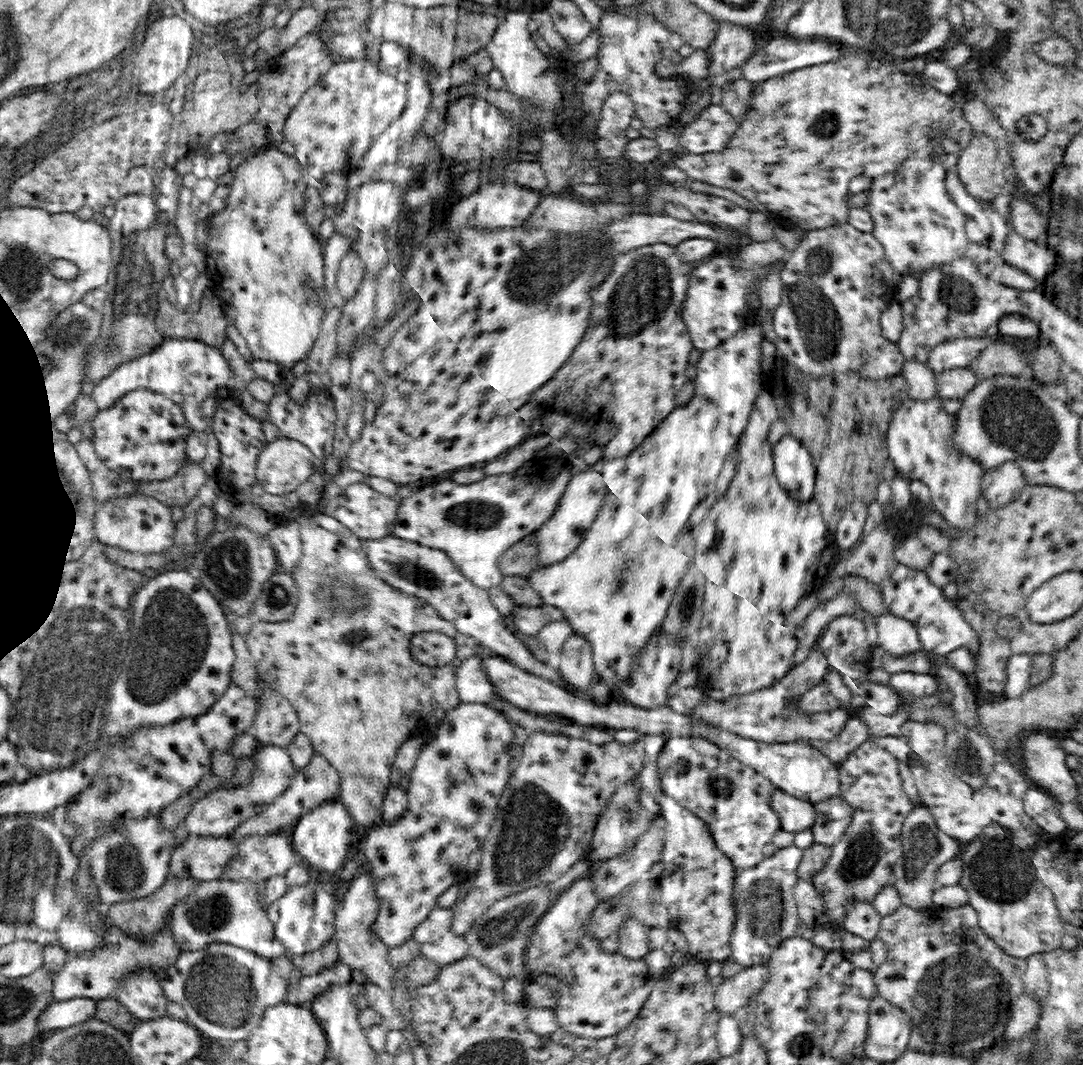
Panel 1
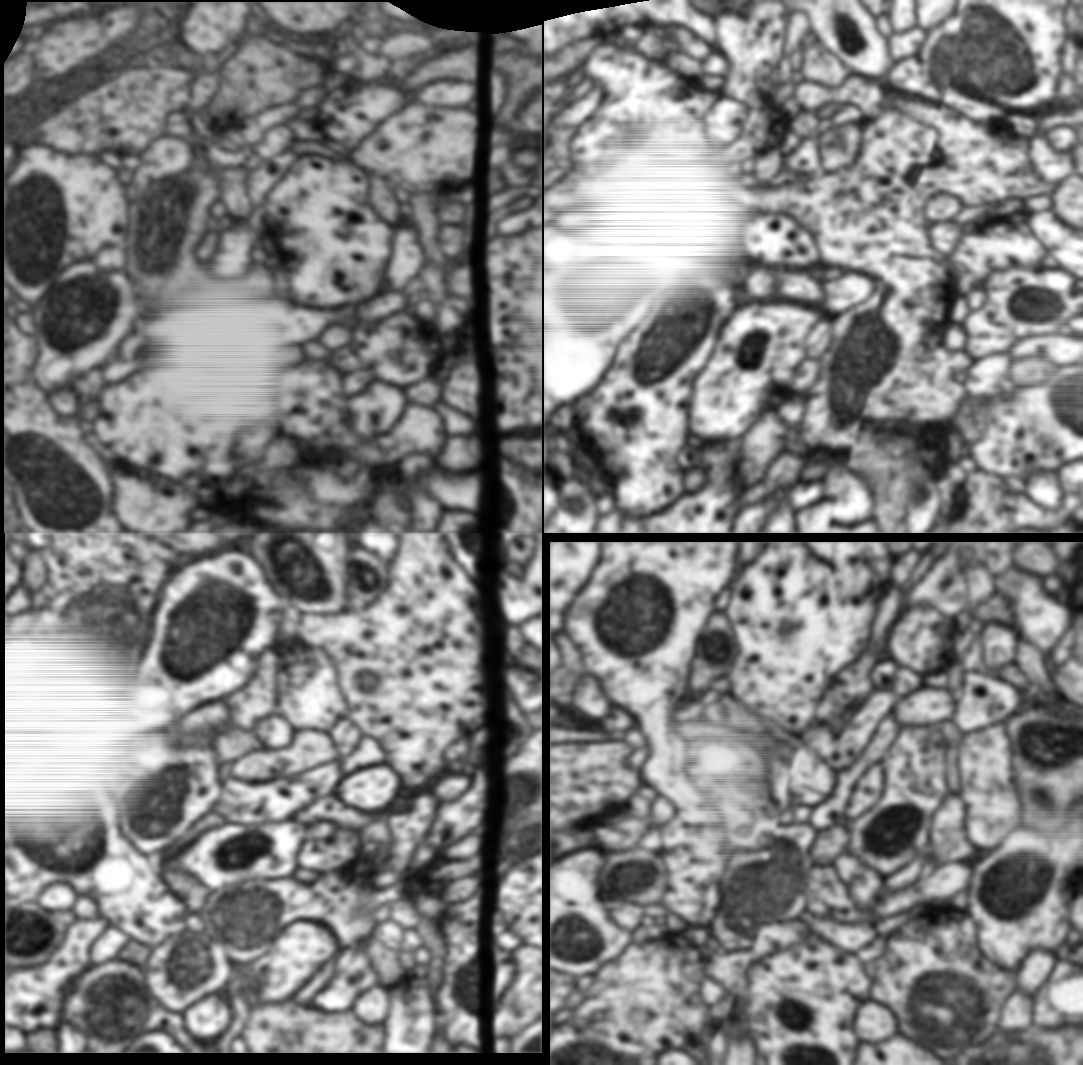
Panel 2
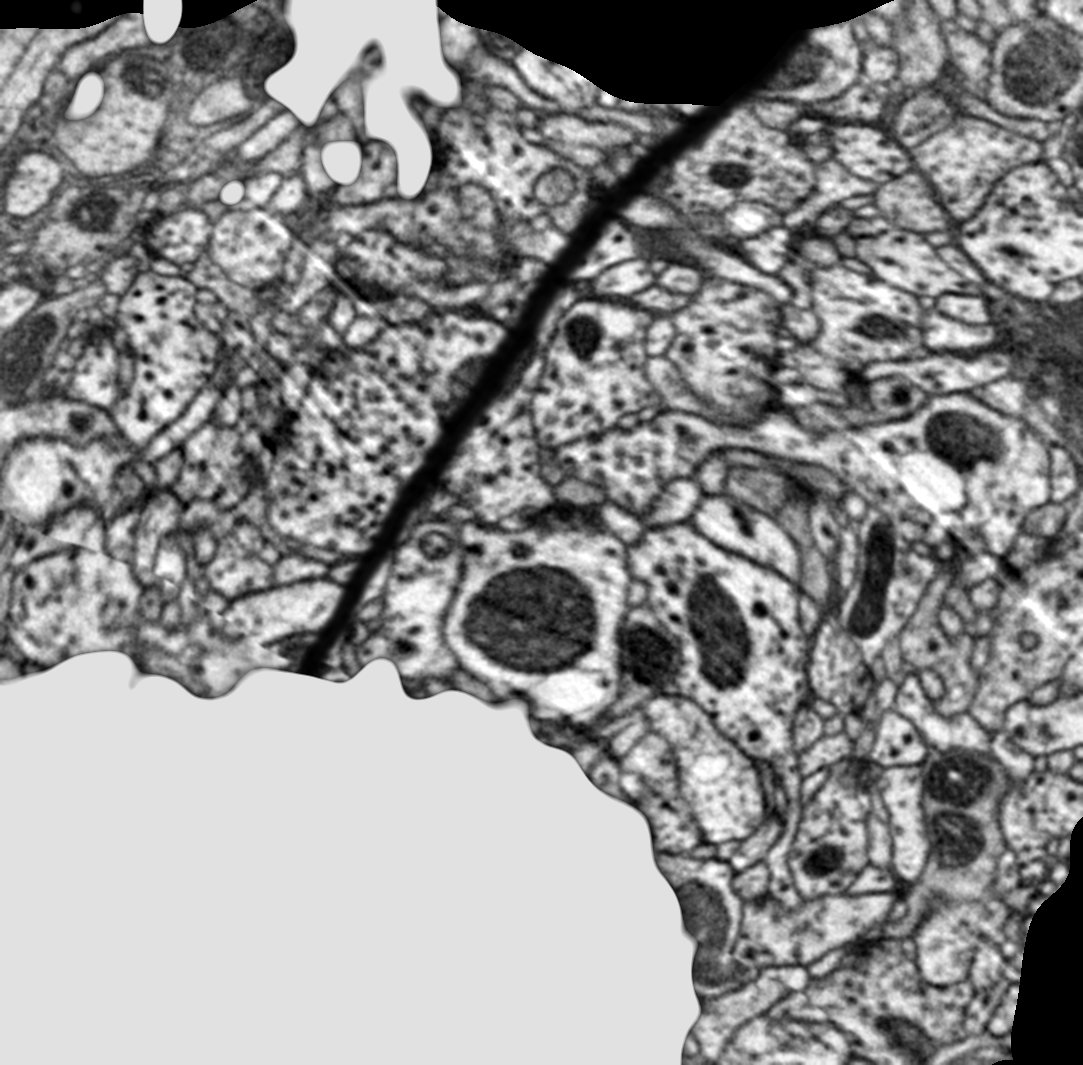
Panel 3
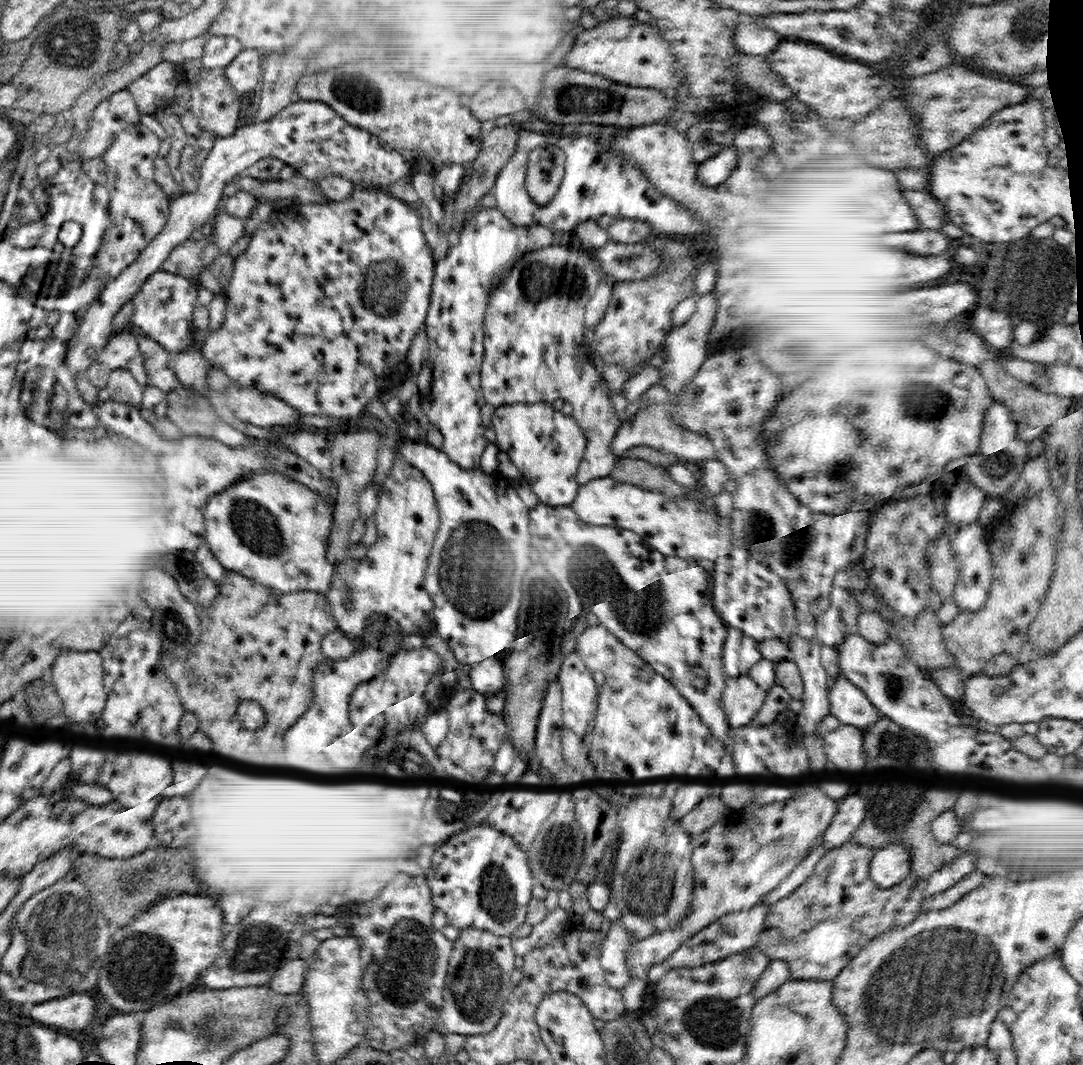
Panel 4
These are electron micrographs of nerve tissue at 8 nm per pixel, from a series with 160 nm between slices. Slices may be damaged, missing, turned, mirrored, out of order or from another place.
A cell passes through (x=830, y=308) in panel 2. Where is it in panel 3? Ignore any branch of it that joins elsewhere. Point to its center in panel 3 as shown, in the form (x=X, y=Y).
(x=682, y=278)

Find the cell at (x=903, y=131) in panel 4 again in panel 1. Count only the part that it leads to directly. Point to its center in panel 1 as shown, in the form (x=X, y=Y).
(x=980, y=168)

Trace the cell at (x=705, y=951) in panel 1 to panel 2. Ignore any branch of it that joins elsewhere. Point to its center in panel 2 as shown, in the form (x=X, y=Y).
(x=639, y=625)

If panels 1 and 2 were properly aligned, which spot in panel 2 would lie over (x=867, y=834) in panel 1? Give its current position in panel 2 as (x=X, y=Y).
(x=892, y=826)

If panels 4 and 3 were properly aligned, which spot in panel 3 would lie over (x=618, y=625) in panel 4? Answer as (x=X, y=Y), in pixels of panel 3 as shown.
(x=707, y=692)

